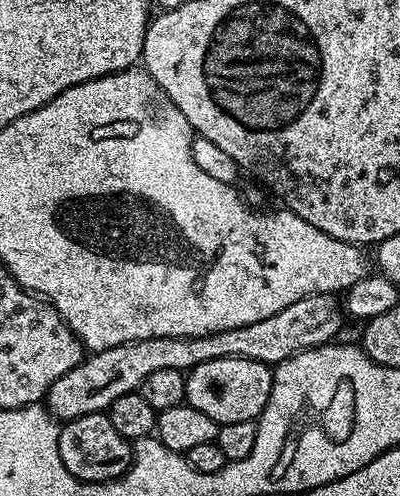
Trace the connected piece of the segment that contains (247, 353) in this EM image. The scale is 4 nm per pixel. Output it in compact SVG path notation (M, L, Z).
M334 294L310 295L285 305L281 313L265 317L265 321L253 321L248 327L234 327L215 331L212 335L178 339L177 337L153 337L132 343L122 343L98 353L91 353L83 362L69 369L53 385L45 396L45 406L56 420L66 421L85 417L89 413L106 412L107 408L130 391L138 391L139 386L156 369L177 369L184 373L205 361L218 359L252 359L268 365L283 365L294 360L303 351L323 349L343 327L345 311Z

